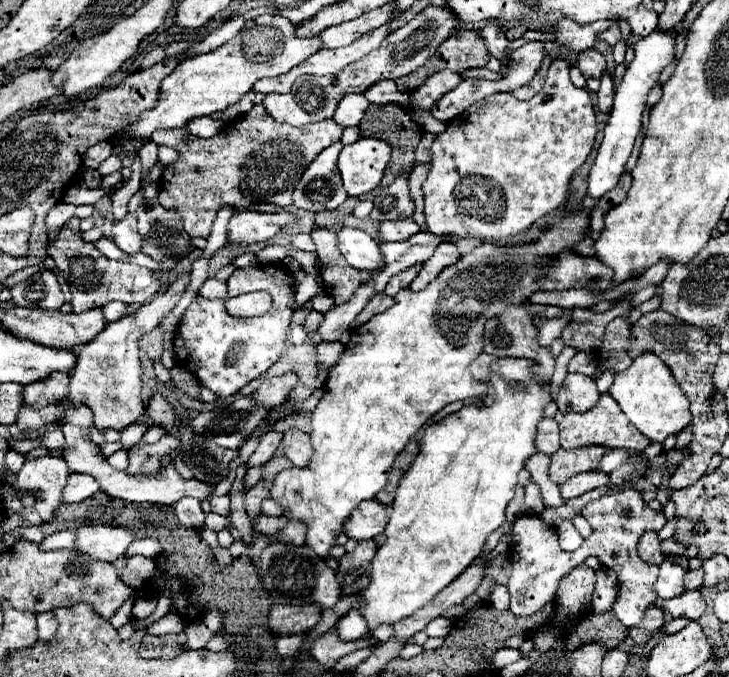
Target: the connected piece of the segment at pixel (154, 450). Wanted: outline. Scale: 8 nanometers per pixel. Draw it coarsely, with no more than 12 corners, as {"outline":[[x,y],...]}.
{"outline":[[174,436],[136,444],[128,474],[156,474],[160,462],[180,446]]}

